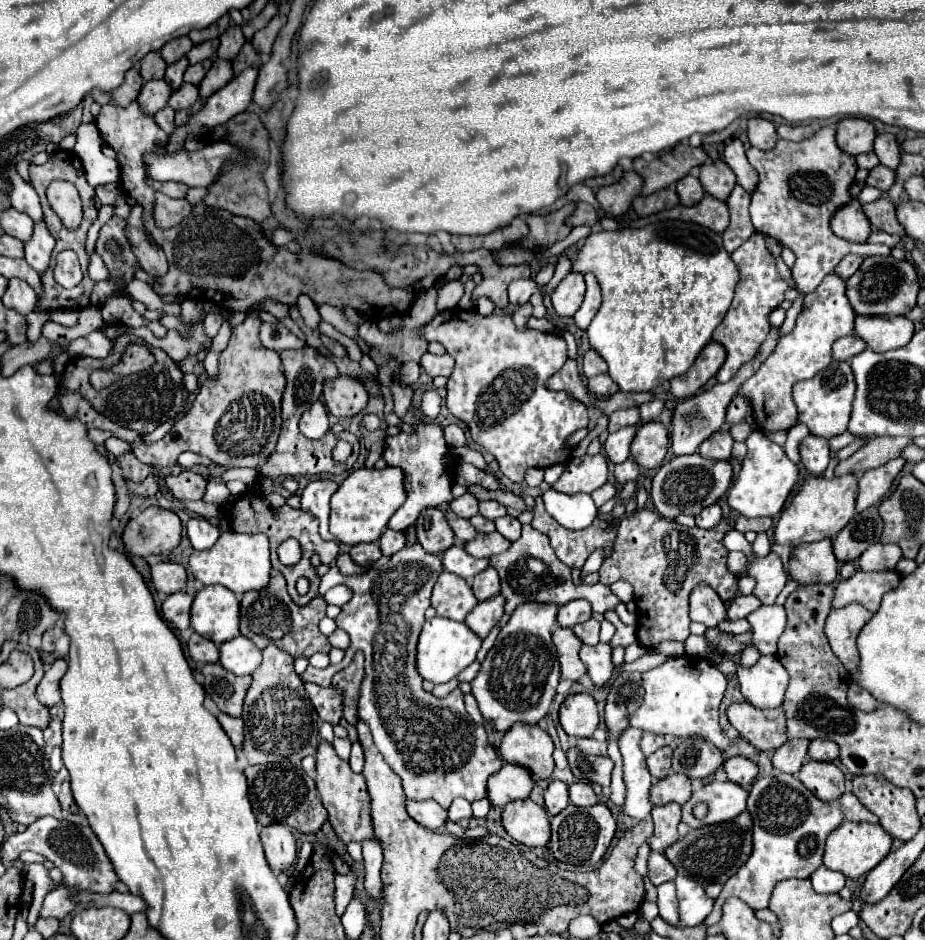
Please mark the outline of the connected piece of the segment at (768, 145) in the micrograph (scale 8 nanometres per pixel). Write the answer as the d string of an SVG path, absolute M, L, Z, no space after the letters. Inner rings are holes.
M761 117L749 119L749 141L757 149L773 149L777 145L775 125Z

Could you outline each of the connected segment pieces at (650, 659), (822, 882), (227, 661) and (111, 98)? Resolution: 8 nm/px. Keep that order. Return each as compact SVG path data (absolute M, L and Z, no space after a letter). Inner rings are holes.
M646 654L632 663L623 663L623 665L621 665L621 671L638 671L643 673L663 664L672 656L673 655Z
M821 865L815 875L811 875L811 881L817 893L839 893L845 885L845 875Z
M243 635L221 645L221 659L219 663L235 673L235 675L251 675L263 661L262 652L255 647L255 643L247 641Z
M129 69L129 71L125 73L125 81L123 81L115 91L111 91L111 93L105 95L105 91L95 89L91 95L93 95L93 99L95 99L99 105L111 103L111 105L123 105L123 107L125 107L125 105L129 105L131 101L137 99L141 85L143 85L143 79L141 79L139 71L137 71L137 69Z

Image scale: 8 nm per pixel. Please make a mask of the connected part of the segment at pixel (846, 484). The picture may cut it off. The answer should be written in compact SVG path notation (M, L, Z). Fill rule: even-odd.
M845 473L843 477L831 477L831 479L809 475L803 481L801 489L791 499L791 505L781 513L775 525L775 541L795 547L799 543L811 543L823 537L833 537L855 515L855 499L857 499L857 475L855 473ZM815 533L821 537L807 537Z

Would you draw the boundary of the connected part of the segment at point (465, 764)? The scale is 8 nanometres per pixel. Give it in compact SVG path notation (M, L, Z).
M407 543L399 553L391 555L391 559L385 565L373 567L369 573L355 577L341 575L337 565L333 563L329 573L323 575L321 581L335 581L339 585L347 585L353 591L351 601L347 601L341 607L341 613L335 617L337 627L349 633L351 645L345 651L345 659L341 663L329 665L327 669L315 669L309 665L301 679L317 683L321 687L331 687L333 675L347 667L357 651L363 651L365 677L359 687L359 717L369 725L373 741L377 749L383 753L389 767L401 777L407 799L435 799L443 809L449 809L455 797L463 797L467 801L483 799L487 795L487 779L501 769L503 761L491 747L487 731L475 725L471 715L467 715L461 689L457 687L457 693L449 693L447 697L439 699L423 689L423 677L417 671L417 641L421 627L425 623L425 611L431 605L433 585L441 571L441 557L427 553L419 543Z

